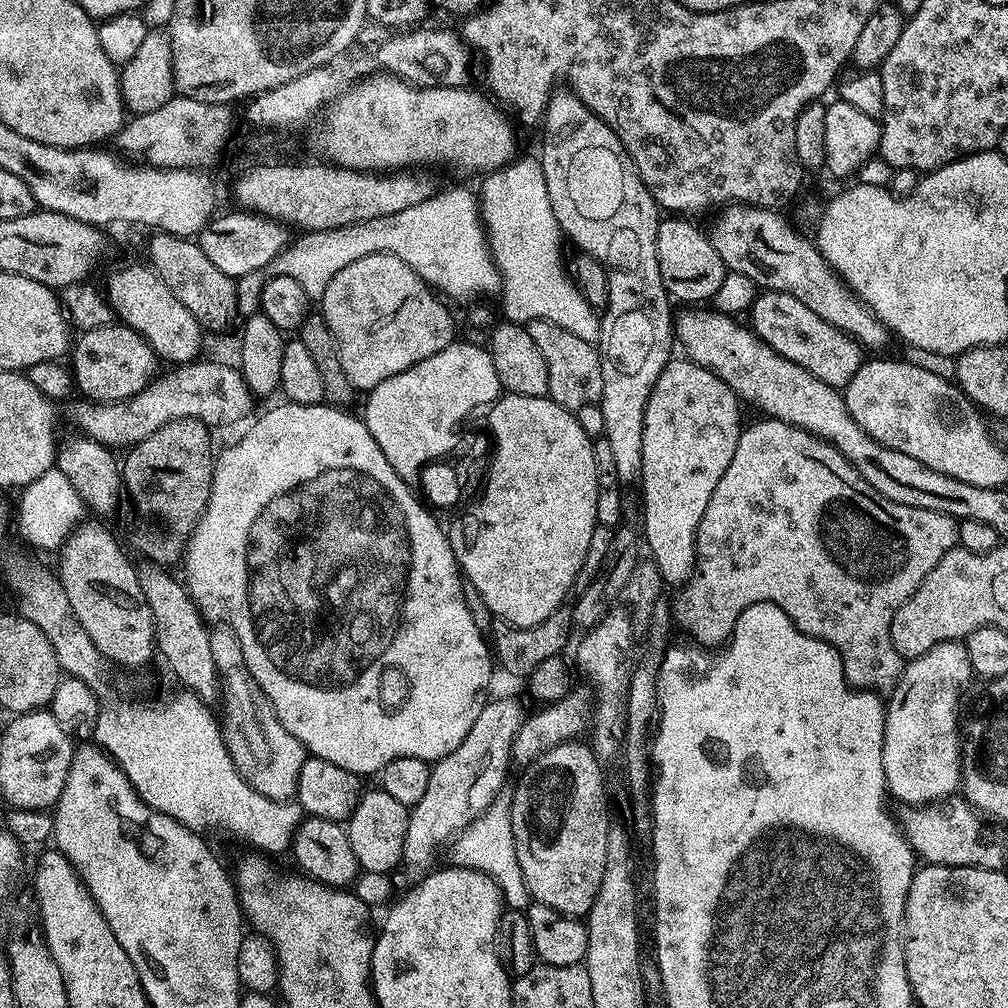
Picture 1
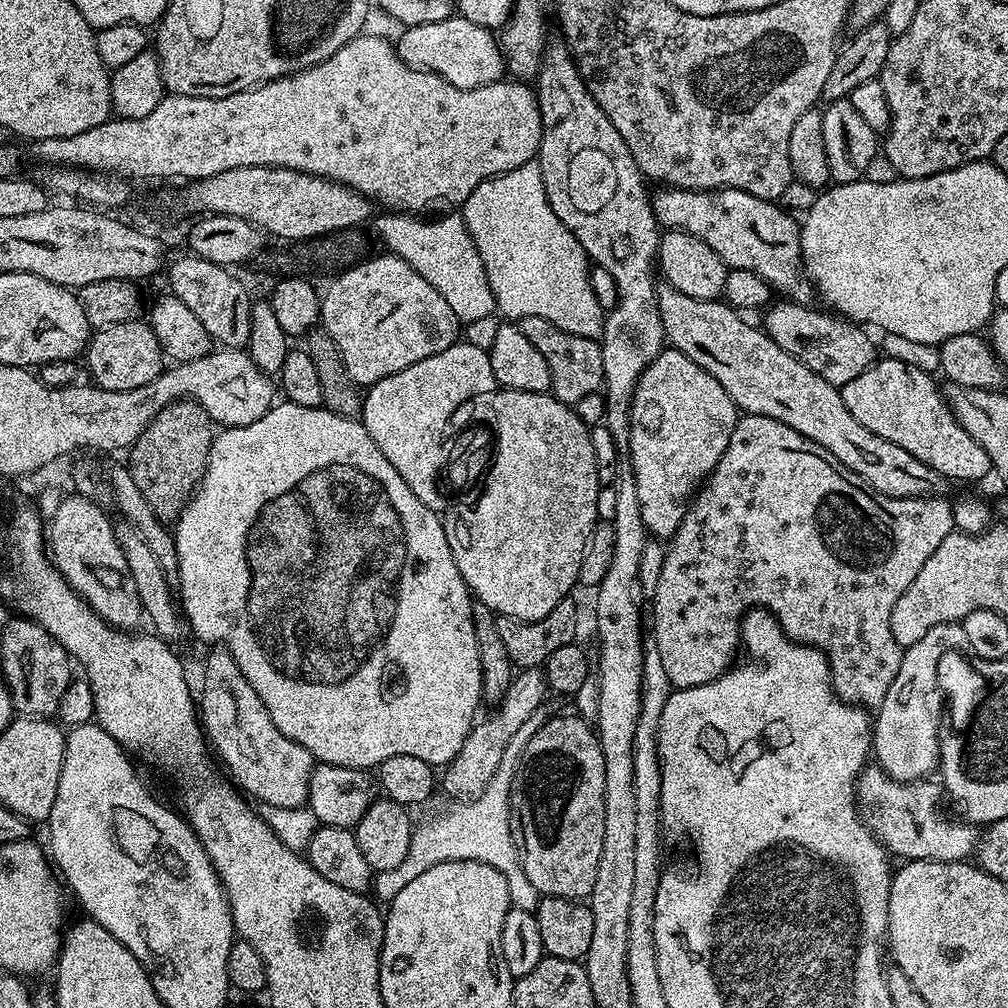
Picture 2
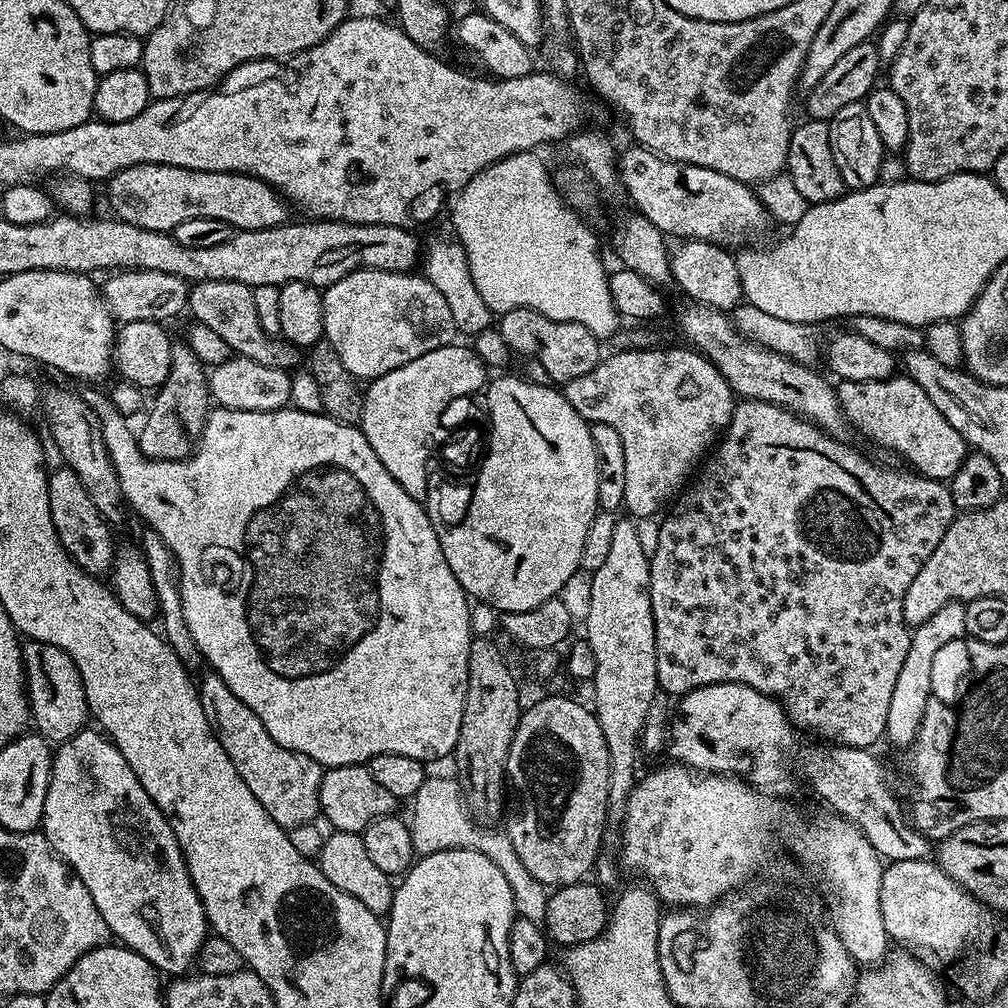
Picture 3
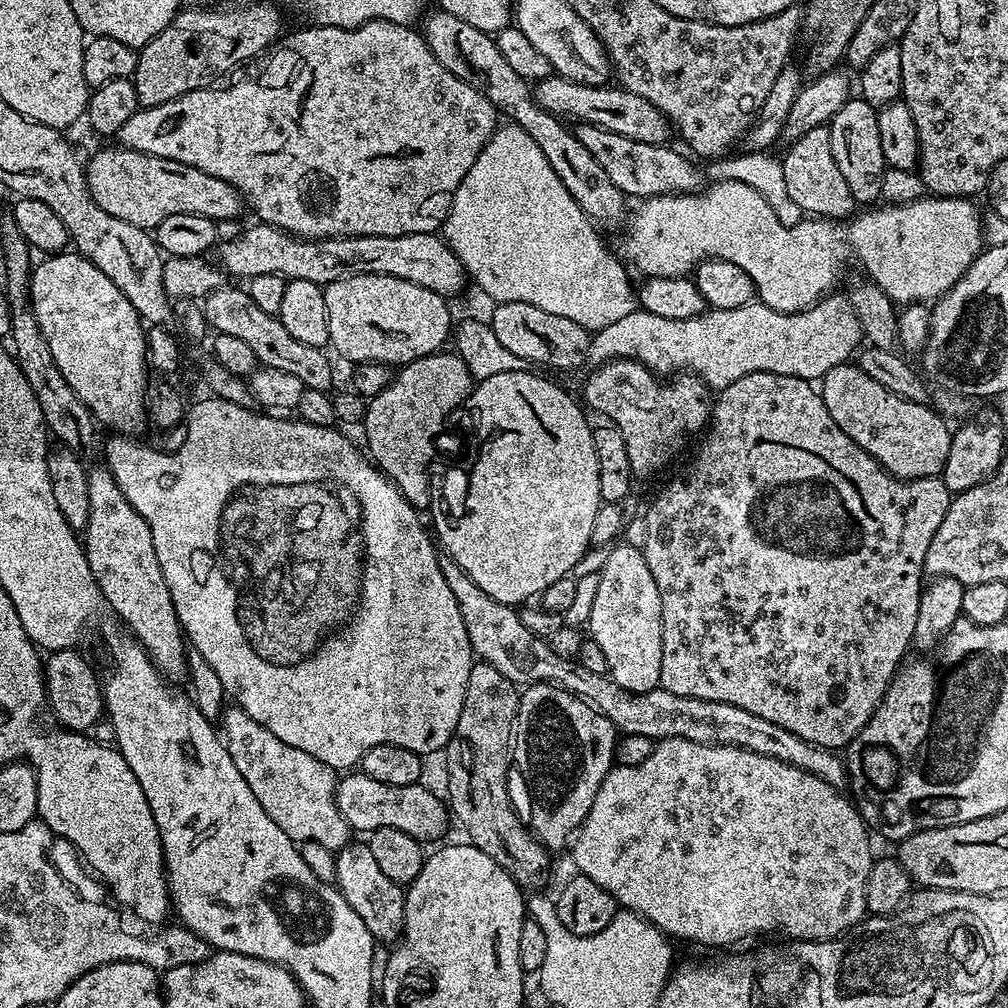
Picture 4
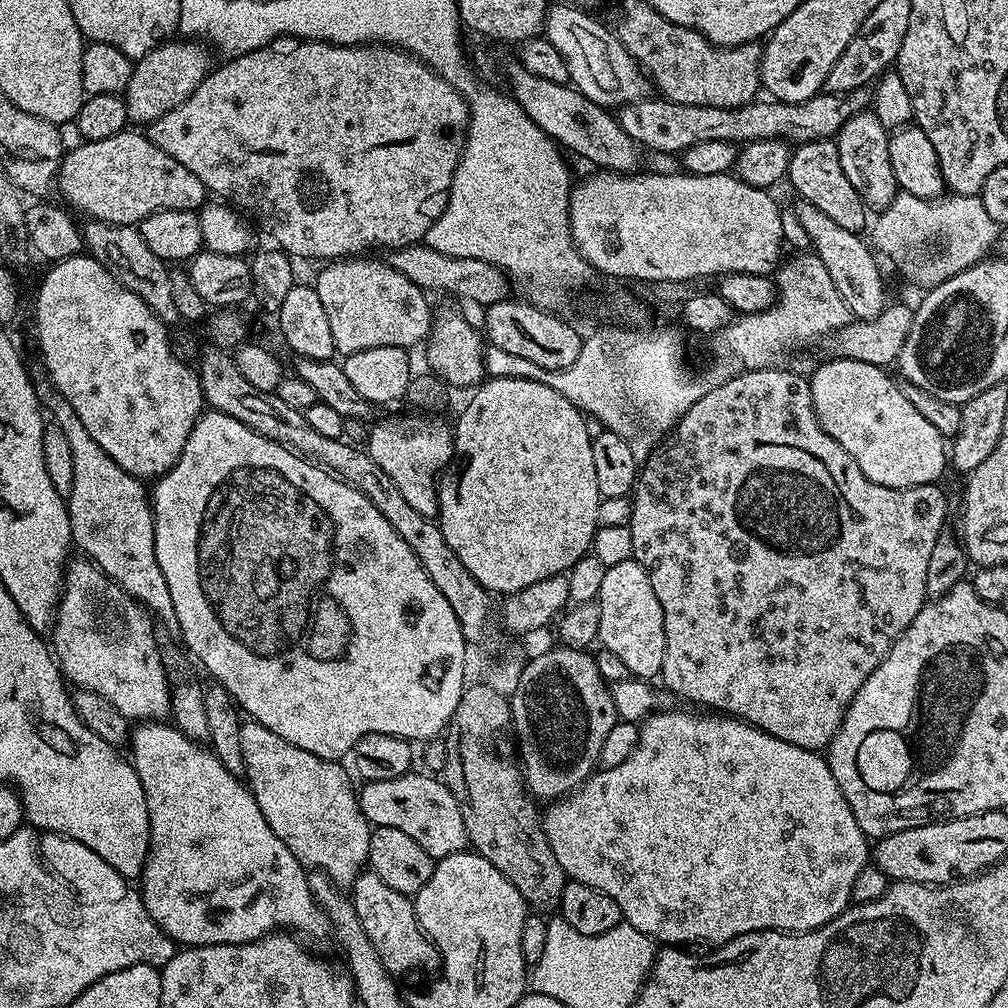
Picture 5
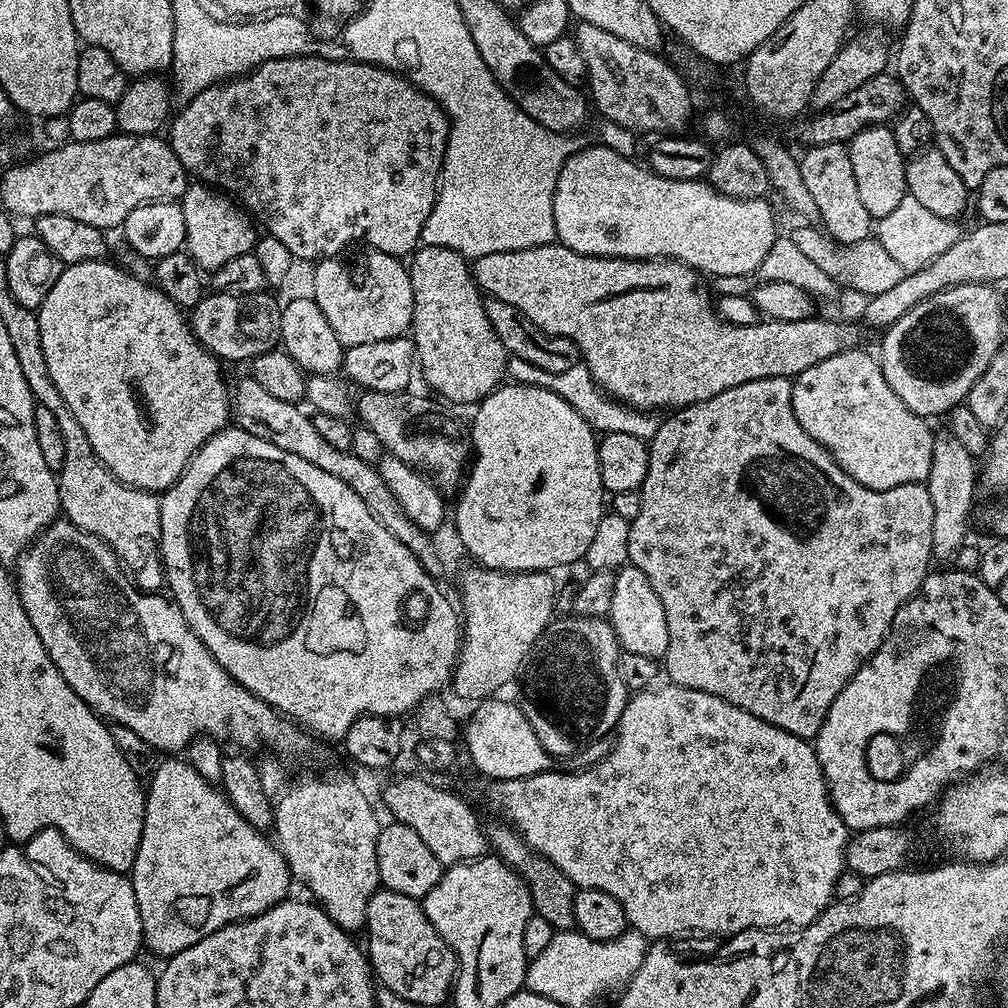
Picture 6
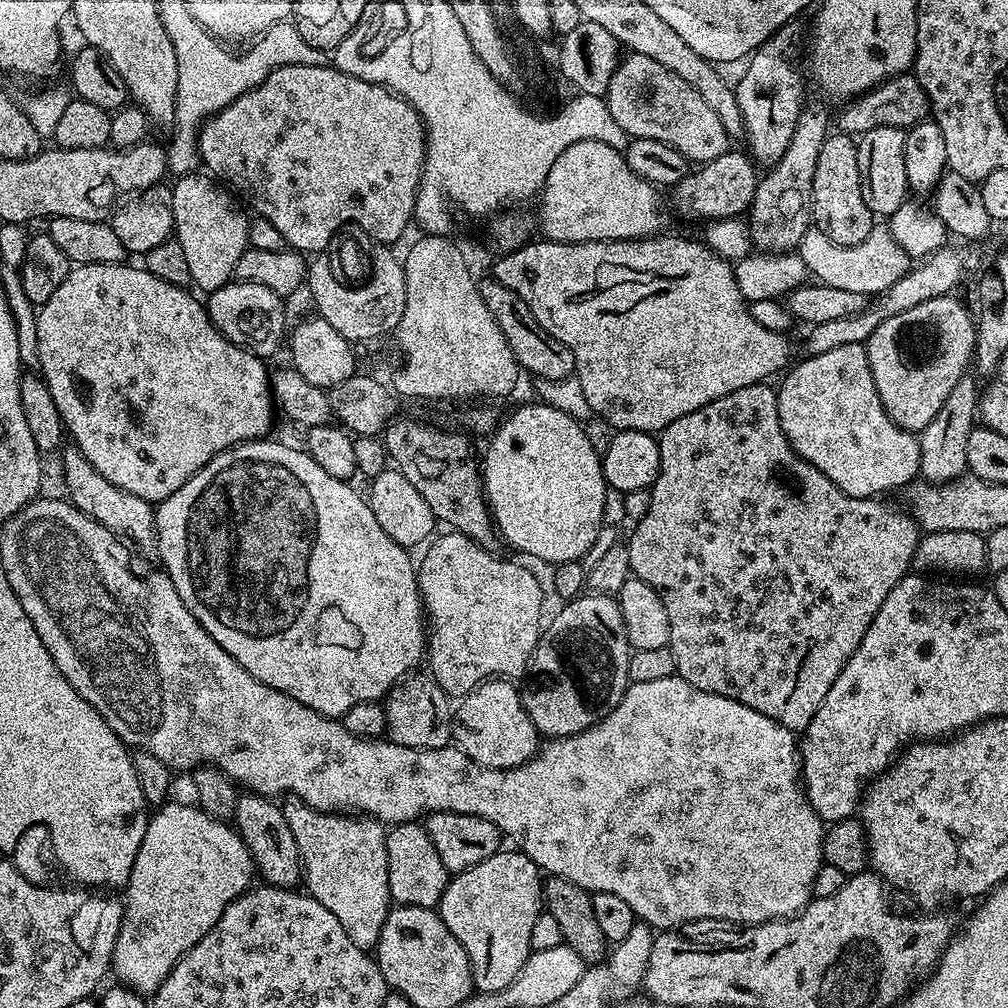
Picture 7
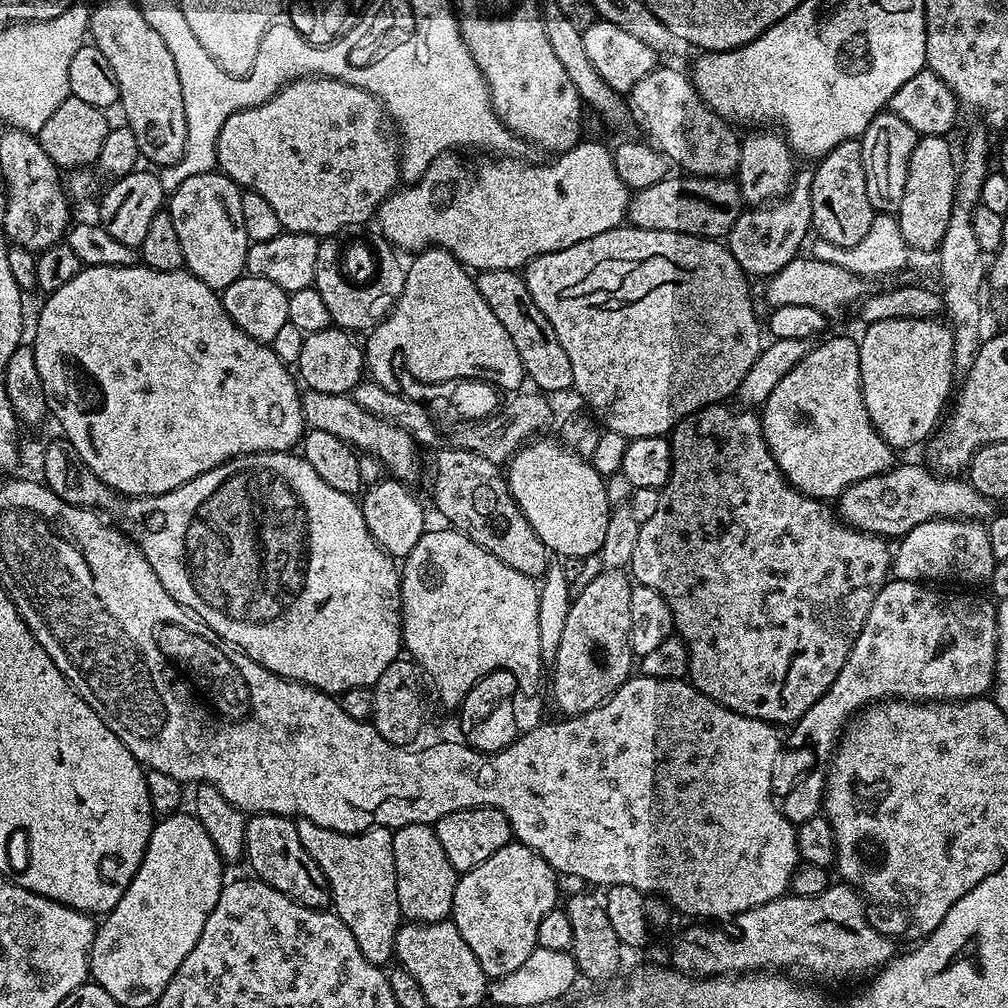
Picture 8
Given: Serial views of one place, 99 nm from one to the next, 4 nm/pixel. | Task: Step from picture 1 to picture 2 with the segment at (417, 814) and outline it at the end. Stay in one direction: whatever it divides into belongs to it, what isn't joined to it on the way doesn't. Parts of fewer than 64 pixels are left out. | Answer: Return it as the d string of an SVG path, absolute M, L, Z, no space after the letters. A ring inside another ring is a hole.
M541 667L524 668L517 671L503 696L499 699L497 706L491 707L494 709L485 718L483 715L468 732L462 750L445 769L446 774L442 776L442 788L444 784L448 793L466 794L465 796L483 791L490 778L497 772L506 746L517 737L518 733L516 732L531 718L543 702L544 692L546 693L546 681Z

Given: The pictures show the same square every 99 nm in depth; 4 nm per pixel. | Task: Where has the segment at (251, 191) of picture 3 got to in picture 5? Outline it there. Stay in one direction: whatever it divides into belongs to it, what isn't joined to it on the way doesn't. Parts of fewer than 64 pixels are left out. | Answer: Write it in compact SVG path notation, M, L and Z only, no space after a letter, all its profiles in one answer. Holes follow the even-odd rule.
M125 130L114 134L114 138L85 140L77 148L67 149L54 184L58 190L60 187L63 203L69 209L85 212L85 217L106 224L136 226L160 210L196 212L206 203L206 189L198 177L190 174L182 162L174 162L166 150L158 150L140 130Z

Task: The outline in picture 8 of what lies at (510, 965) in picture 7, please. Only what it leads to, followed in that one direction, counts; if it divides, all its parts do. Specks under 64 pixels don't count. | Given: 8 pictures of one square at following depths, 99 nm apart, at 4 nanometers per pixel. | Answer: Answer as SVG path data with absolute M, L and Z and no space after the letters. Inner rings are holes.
M519 842L502 846L498 854L490 854L486 862L474 866L457 879L450 919L458 926L458 934L466 938L466 946L474 950L478 966L482 966L482 970L489 978L518 970L518 966L522 966L522 962L526 962L526 958L530 958L532 951L538 947L538 925L558 904L556 880L558 881L558 873L546 862L546 858L542 858Z

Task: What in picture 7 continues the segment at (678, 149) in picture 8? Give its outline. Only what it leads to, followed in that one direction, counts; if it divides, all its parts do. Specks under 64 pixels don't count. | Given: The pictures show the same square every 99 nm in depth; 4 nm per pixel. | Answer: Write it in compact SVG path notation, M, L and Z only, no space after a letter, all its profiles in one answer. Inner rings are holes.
M628 52L621 59L614 76L610 78L606 99L610 114L614 114L614 122L618 122L618 126L622 126L630 138L654 138L658 142L666 142L666 146L674 146L674 150L678 150L678 154L682 154L693 165L709 164L729 151L730 138L726 134L726 126L722 126L714 110L710 110L710 105L687 82L682 82L674 70L666 70L666 66L654 62L654 58L646 58L646 54Z

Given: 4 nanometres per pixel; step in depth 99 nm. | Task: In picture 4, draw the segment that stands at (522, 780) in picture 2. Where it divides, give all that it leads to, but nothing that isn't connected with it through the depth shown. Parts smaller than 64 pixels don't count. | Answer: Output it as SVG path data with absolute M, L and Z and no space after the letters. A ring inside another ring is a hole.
M529 684L519 693L519 698L514 733L514 768L516 772L520 771L525 786L532 791L530 828L545 848L567 849L576 829L586 814L590 814L590 806L594 806L594 798L606 774L614 766L615 760L612 759L616 756L618 733L610 718L598 714L598 710L582 702L582 698L557 684Z

